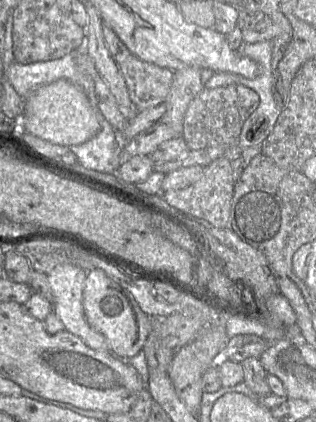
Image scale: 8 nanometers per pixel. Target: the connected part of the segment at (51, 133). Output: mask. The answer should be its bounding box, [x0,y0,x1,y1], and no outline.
[19,79,101,146]

